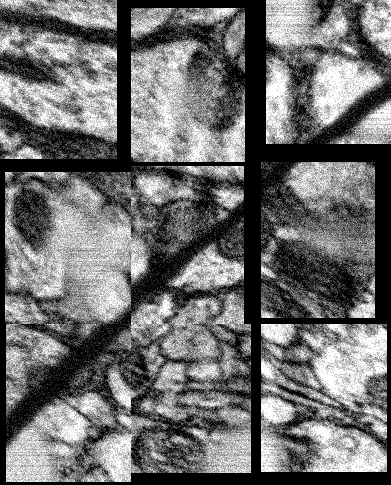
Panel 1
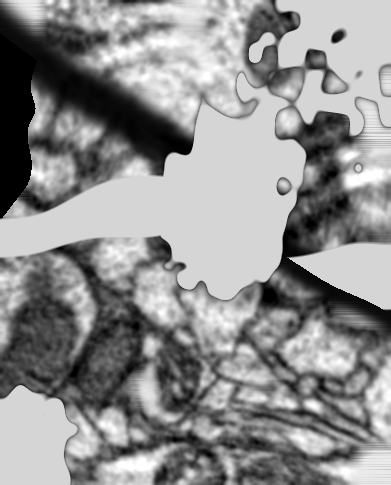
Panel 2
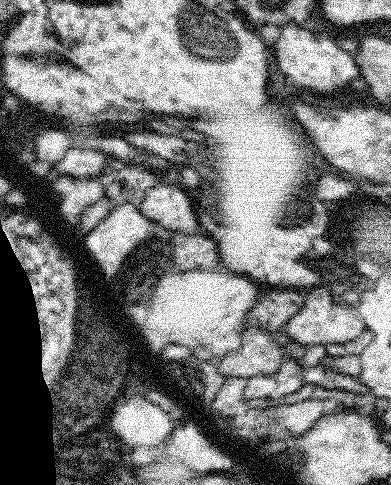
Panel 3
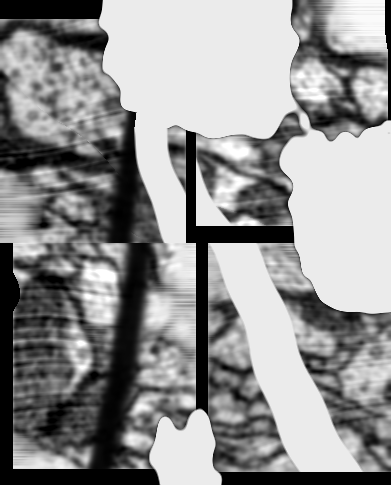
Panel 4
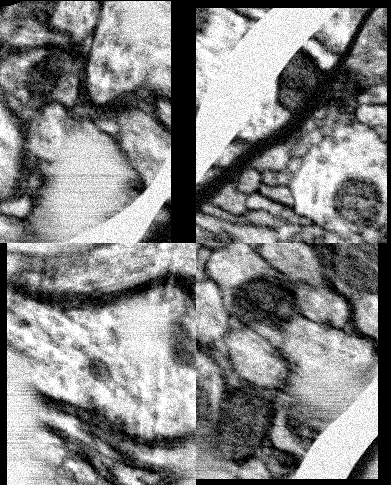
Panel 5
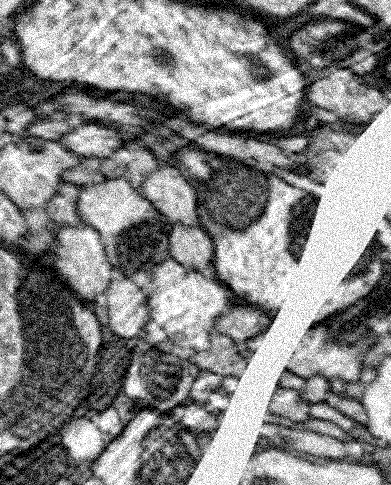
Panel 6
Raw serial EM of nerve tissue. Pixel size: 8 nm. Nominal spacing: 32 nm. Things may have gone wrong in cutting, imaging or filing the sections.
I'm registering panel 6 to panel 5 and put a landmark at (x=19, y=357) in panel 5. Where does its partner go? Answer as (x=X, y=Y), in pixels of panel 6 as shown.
(x=81, y=57)

